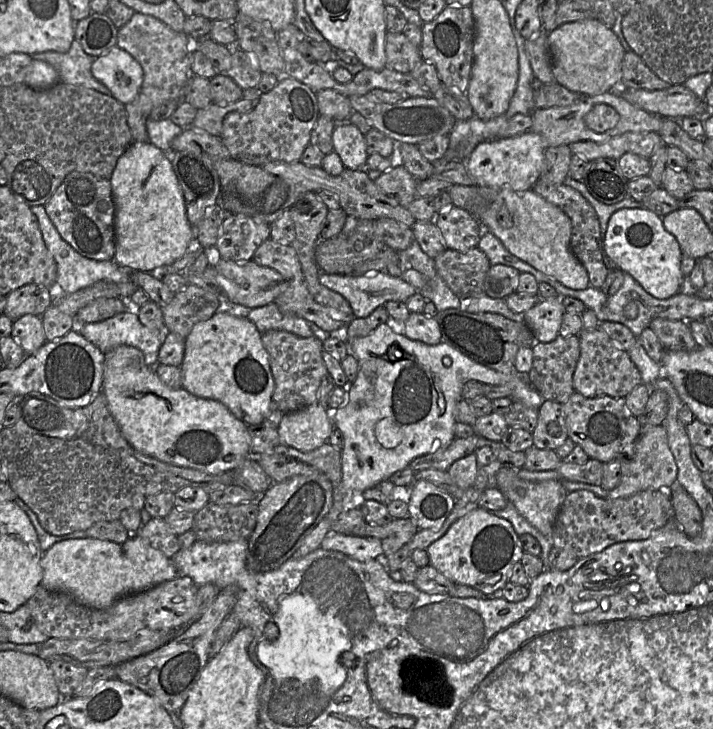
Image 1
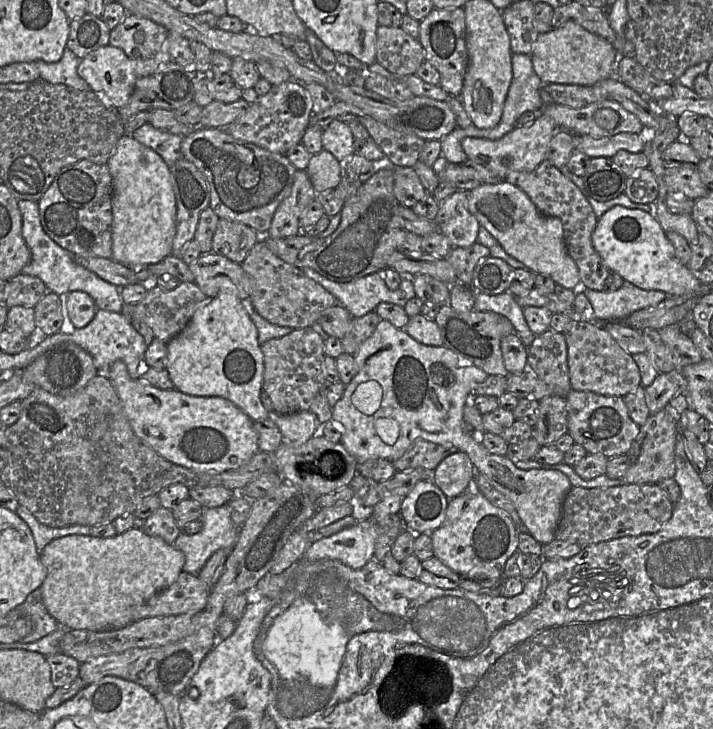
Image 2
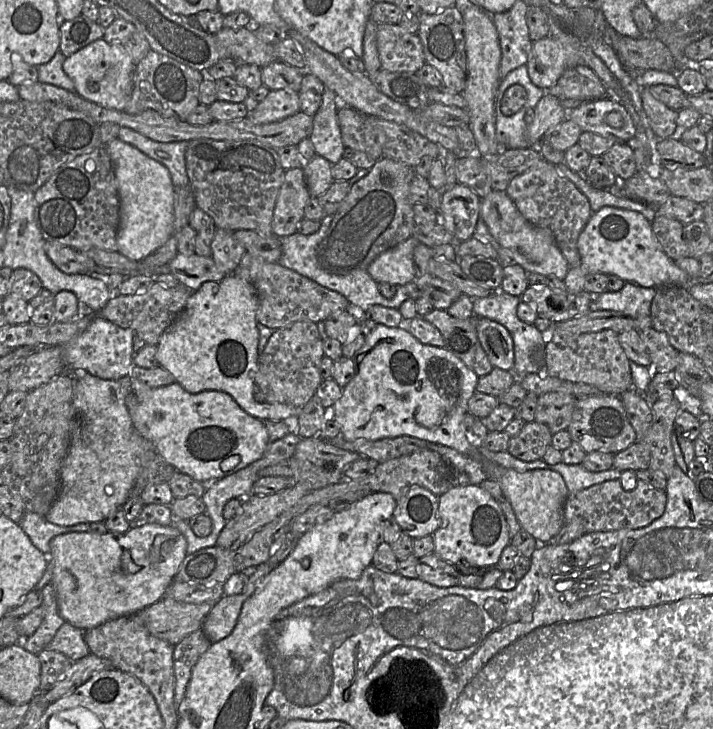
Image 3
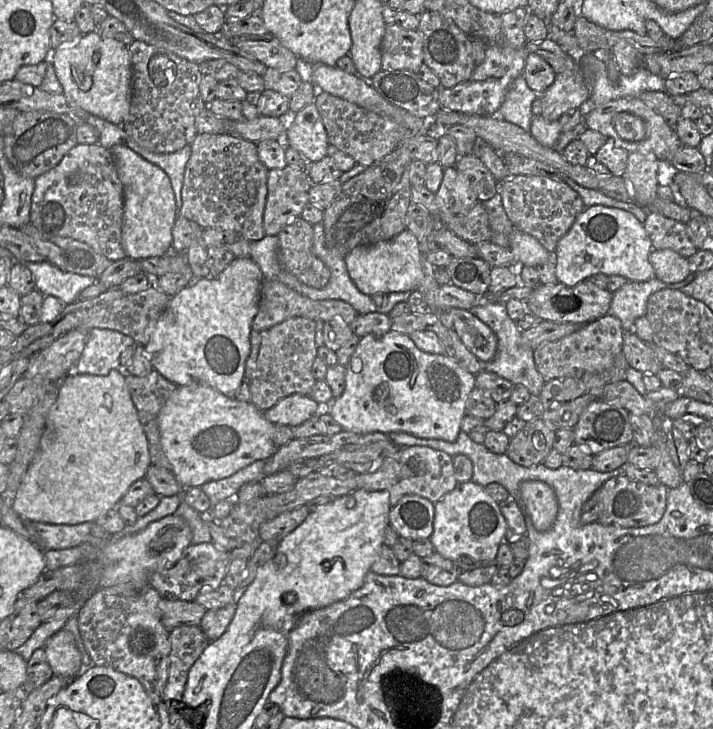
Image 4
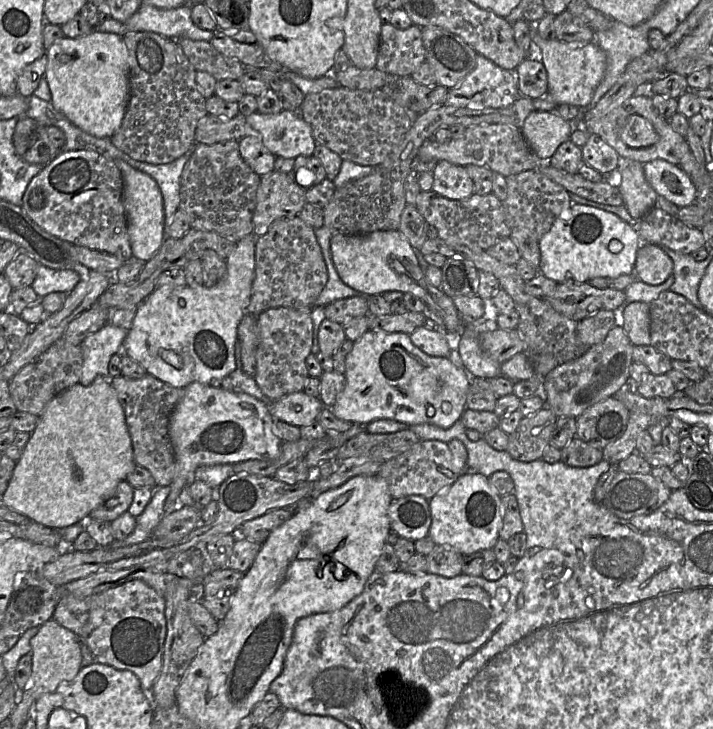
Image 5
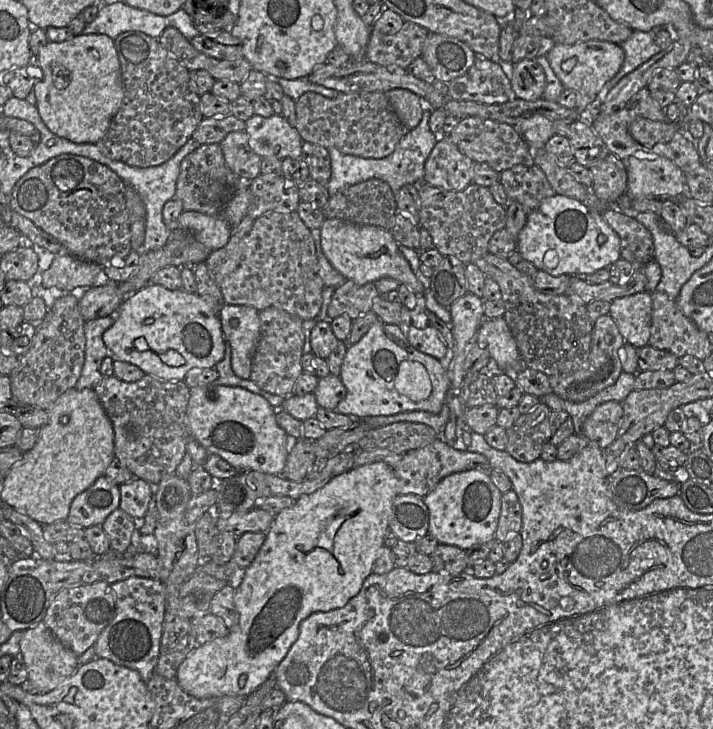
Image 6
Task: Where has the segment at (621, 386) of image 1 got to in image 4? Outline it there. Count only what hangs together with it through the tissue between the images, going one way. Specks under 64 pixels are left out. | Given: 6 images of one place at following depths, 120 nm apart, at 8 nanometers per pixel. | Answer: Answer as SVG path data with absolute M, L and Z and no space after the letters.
M606 314L581 325L577 331L568 336L541 344L534 350L535 366L545 381L581 376L586 372L603 372L614 365L616 357L622 353L623 344L624 329L621 321L611 314Z

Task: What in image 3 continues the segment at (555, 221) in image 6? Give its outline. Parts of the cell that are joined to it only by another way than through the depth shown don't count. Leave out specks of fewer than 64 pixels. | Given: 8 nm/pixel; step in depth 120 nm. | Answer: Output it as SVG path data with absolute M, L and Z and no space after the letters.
M606 206L594 212L579 235L577 248L581 263L578 267L569 268L564 279L571 294L584 291L586 276L591 273L616 275L626 283L645 288L682 287L691 279L665 254L651 223L636 211Z

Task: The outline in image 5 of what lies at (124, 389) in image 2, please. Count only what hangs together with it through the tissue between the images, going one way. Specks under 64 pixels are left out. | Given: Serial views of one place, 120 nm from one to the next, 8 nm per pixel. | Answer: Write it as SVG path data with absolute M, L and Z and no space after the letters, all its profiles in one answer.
M198 382L184 388L184 395L169 418L169 437L176 461L171 483L175 500L182 489L195 479L198 467L274 460L280 456L283 444L275 432L274 418L262 401L244 392L221 390Z

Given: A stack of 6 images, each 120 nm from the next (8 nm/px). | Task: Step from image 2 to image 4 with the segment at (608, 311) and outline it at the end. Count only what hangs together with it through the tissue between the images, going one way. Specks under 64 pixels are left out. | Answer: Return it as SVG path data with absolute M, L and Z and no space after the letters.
M653 278L644 282L628 281L618 291L613 292L608 314L617 317L624 332L634 332L634 322L646 316L649 297L655 292L670 289L670 283Z

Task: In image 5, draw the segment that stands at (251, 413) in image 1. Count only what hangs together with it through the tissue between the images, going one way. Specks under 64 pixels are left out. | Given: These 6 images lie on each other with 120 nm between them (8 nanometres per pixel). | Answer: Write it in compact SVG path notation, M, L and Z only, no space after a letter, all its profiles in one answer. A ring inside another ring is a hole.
M251 234L235 243L235 247L225 259L226 273L224 277L212 287L205 287L204 285L189 286L187 284L178 287L156 287L153 292L142 303L138 305L132 326L128 330L122 344L123 352L139 364L141 364L145 368L147 374L150 374L160 381L176 388L185 388L192 382L209 385L212 379L221 379L233 372L236 369L235 344L237 341L237 327L243 316L247 313L247 307L249 305L251 296L252 283L255 277L255 242L258 237L259 236L256 236L255 234ZM300 391L275 401L270 408L270 413L275 420L301 428L319 421L323 408L324 405L319 397L309 396Z

